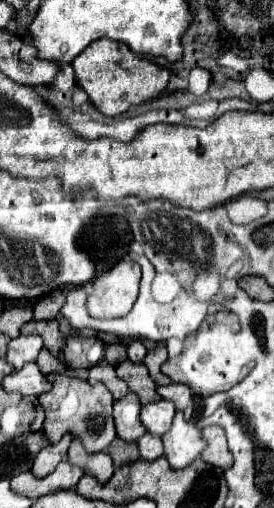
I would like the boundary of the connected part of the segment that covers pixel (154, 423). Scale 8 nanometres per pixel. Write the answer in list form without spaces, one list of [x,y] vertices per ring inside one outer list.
[[[160,400],[160,402],[154,402],[154,404],[142,406],[140,420],[152,436],[164,436],[170,430],[174,412],[176,412],[174,404],[170,404],[168,400]]]

